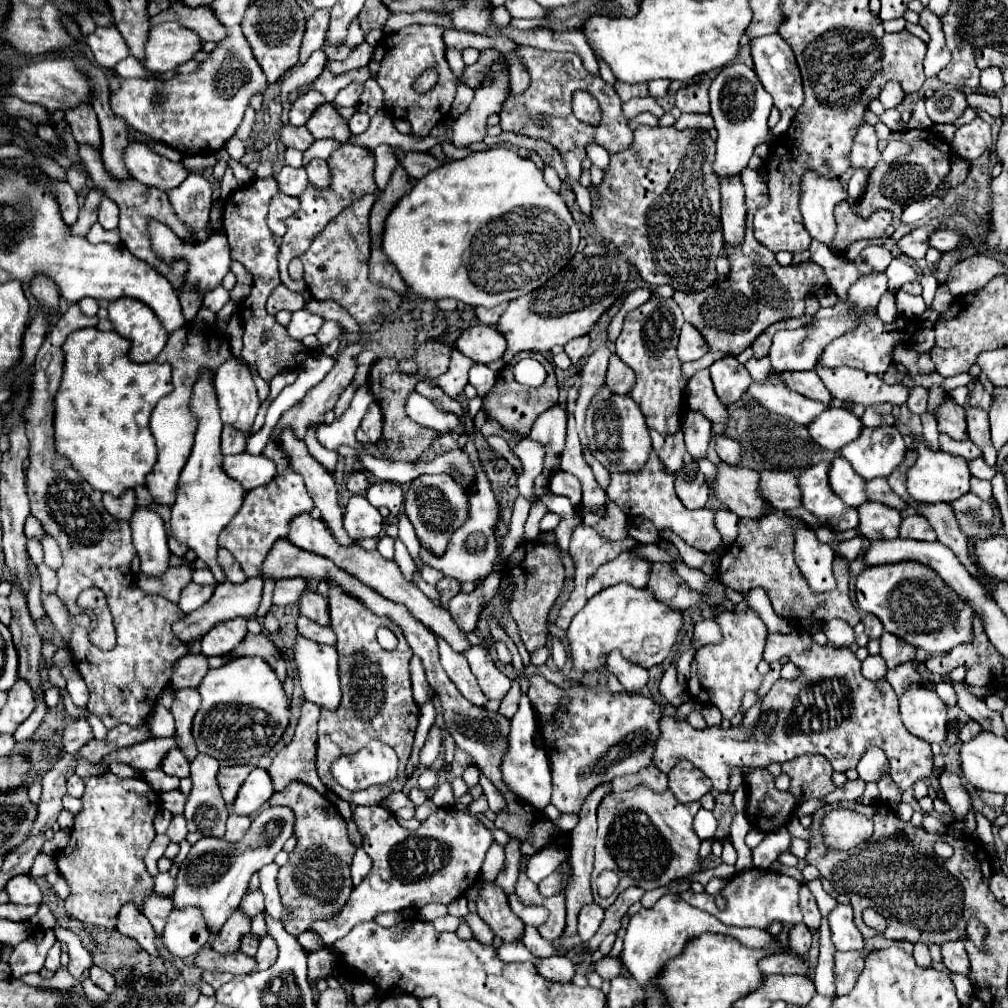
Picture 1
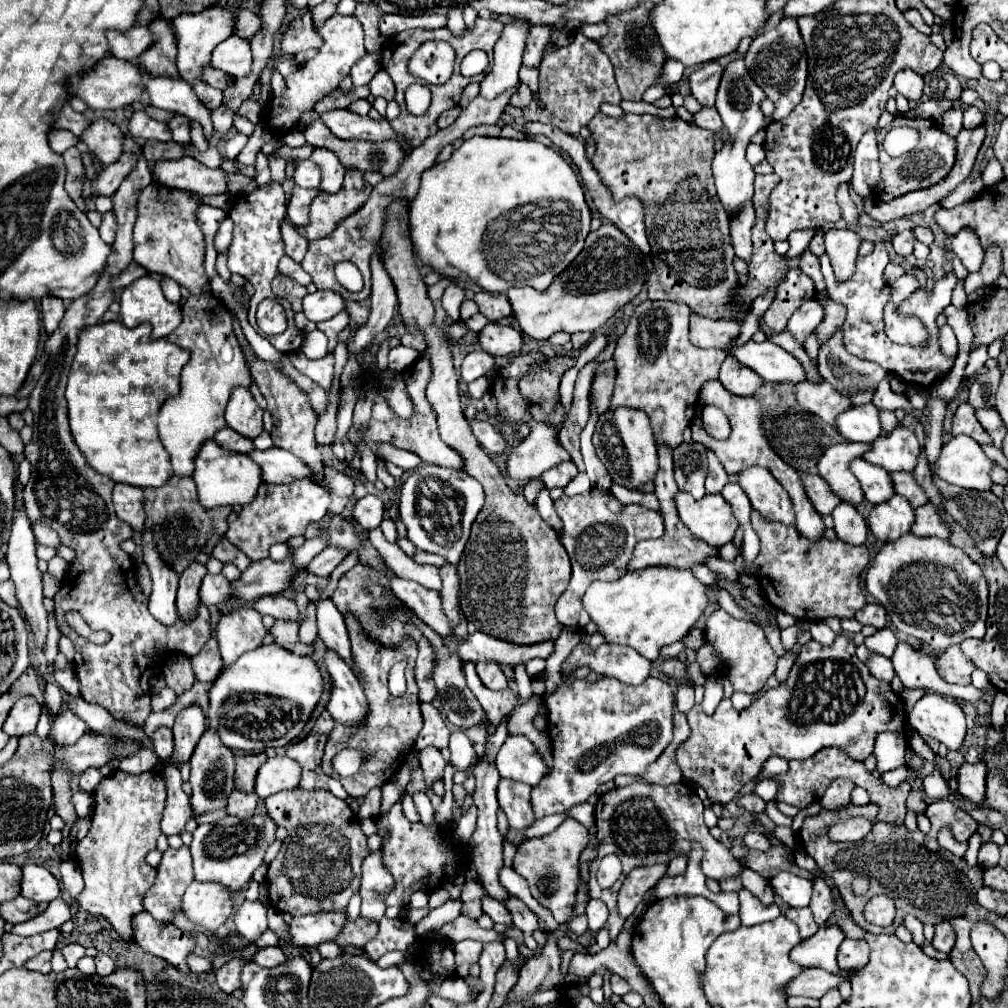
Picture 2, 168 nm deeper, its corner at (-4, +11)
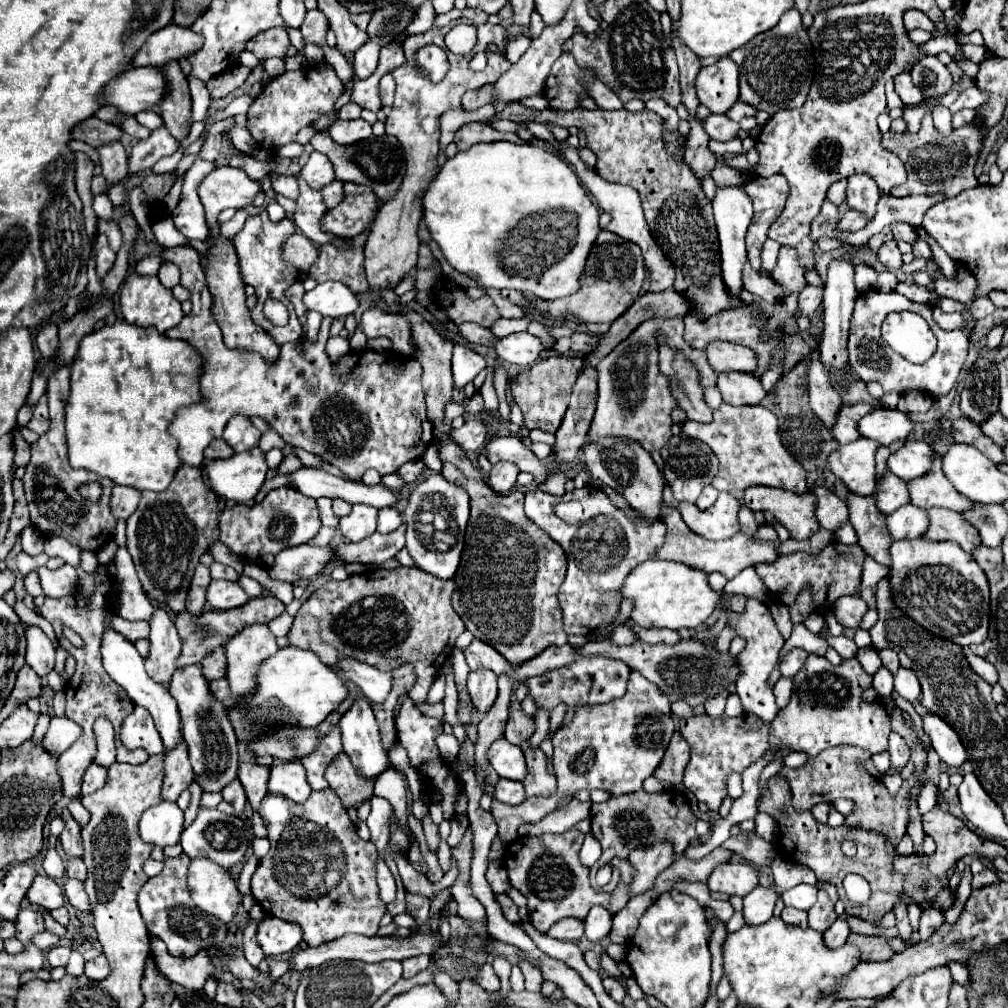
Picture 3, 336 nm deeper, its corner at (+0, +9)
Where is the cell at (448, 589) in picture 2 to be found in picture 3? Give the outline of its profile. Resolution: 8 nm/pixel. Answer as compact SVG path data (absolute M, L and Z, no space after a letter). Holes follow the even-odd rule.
M404 566L374 570L366 576L354 574L342 582L328 580L302 602L288 632L288 642L290 646L312 650L328 666L336 666L342 656L384 672L400 662L412 662L416 682L410 698L414 704L422 704L442 664L450 658L456 638L466 630L460 616L452 610L452 592L452 580Z

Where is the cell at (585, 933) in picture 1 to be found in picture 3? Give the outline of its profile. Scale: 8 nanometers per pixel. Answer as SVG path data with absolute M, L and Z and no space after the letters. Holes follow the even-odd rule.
M592 906L584 920L584 926L586 926L586 938L598 942L612 928L612 914L604 906Z

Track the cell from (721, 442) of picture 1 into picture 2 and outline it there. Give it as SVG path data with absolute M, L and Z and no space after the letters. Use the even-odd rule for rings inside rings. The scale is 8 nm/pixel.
M704 406L702 408L702 422L704 422L704 430L718 440L726 440L726 436L730 434L728 418L716 406Z

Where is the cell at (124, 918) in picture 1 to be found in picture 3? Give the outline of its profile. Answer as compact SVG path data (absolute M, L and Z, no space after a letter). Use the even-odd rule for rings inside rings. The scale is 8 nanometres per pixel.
M150 938L150 954L160 974L164 974L170 982L184 986L186 990L202 990L206 978L214 974L214 966L210 956L206 958L206 950L198 950L190 958L172 956L160 938Z

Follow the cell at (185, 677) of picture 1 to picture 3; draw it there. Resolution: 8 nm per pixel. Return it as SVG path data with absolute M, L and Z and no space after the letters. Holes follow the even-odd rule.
M216 648L212 654L208 654L204 660L202 660L202 674L206 680L218 680L218 678L224 678L224 650L222 648Z

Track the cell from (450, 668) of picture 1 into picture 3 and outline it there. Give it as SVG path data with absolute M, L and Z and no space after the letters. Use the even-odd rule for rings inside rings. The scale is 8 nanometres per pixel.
M512 710L506 720L504 738L510 744L520 744L524 738L530 738L534 734L534 730L536 730L534 720L530 716L526 716L524 710Z

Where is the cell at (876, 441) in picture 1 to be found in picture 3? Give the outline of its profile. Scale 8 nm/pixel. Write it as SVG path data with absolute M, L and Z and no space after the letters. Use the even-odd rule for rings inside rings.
M908 440L908 442L904 442L904 446L898 452L890 454L886 464L892 474L896 474L908 482L930 470L932 454L934 452L926 440L918 440L918 442Z

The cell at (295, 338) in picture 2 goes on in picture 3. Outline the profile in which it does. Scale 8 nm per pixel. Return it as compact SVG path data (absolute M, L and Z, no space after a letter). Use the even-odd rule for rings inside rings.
M262 212L258 216L250 216L244 224L244 228L234 236L234 248L236 248L236 256L238 256L238 266L240 266L240 276L242 276L242 282L244 284L250 284L254 286L257 296L256 307L250 310L250 316L254 324L258 324L260 328L264 328L266 334L272 336L272 340L276 344L286 344L286 342L298 342L302 338L302 324L300 320L296 318L294 314L294 306L286 300L284 296L284 290L298 280L298 270L288 266L282 258L280 258L280 246L282 242L294 232L294 224L284 218L280 222L272 222L268 218L268 212ZM266 298L276 298L280 302L286 304L288 312L290 312L290 322L284 326L284 328L276 328L272 326L268 320L263 316L262 310L264 305L264 300Z

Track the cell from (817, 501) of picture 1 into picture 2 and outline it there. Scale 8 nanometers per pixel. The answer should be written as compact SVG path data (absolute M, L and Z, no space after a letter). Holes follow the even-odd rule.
M840 442L828 448L818 462L820 476L828 482L830 490L844 502L860 504L864 500L860 482L850 472L850 462L854 458L862 458L862 454L868 452L868 448L870 444L862 442Z

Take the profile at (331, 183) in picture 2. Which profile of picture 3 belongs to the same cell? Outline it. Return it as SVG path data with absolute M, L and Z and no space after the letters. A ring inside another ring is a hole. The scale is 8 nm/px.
M334 180L334 182L326 184L326 186L322 188L322 196L324 196L324 202L326 202L326 206L328 206L328 208L338 206L338 202L340 202L340 200L342 200L342 196L344 196L342 182L340 182L340 180Z

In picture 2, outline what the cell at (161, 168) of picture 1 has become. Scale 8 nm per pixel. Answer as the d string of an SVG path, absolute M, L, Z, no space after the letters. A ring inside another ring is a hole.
M184 156L182 160L160 160L154 166L154 180L180 190L192 190L202 196L206 194L226 194L228 192L228 178L222 168L212 170L200 164L194 158Z

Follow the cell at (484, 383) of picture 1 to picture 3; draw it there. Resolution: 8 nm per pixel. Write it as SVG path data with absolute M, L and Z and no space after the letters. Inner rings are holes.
M460 344L454 346L452 374L454 374L454 384L458 388L464 388L468 382L472 382L476 378L476 374L484 368L486 368L486 360L480 354L476 354L470 348L460 346Z

